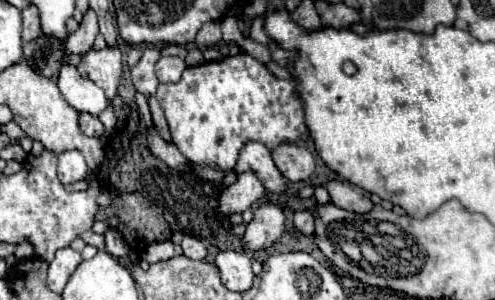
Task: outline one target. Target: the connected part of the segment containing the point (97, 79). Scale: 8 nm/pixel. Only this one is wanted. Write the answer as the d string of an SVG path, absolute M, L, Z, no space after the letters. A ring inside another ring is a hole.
M105 46L101 50L91 48L81 56L77 70L81 72L81 76L89 78L99 88L103 88L107 98L113 100L123 76L121 52L117 46Z

